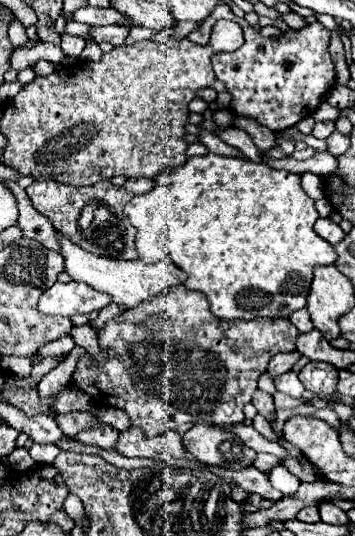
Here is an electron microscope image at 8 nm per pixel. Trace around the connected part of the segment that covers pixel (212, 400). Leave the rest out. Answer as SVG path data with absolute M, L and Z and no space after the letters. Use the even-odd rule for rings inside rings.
M175 286L173 290L169 290L165 296L155 296L155 300L147 300L145 304L139 304L137 308L131 308L131 310L125 310L121 316L109 320L103 330L99 332L99 346L107 352L107 360L103 364L97 364L93 358L89 356L83 356L79 358L77 362L77 368L71 376L71 386L77 386L79 390L83 390L85 394L89 394L95 402L95 406L113 406L113 408L119 408L123 412L127 412L129 420L133 426L139 426L147 436L157 436L157 434L163 434L167 432L169 428L175 428L175 426L181 426L181 424L211 424L211 426L229 426L229 424L239 424L243 422L243 406L251 402L251 394L255 392L257 388L257 380L259 376L267 370L267 364L269 360L279 354L279 352L293 352L295 350L295 338L297 338L297 328L291 324L289 318L255 318L255 320L219 320L213 316L213 312L209 310L209 302L207 298L201 294L201 292L195 292L195 290L189 290L185 286ZM147 316L163 316L163 322L165 326L159 330L159 332L151 332L149 328L145 328L143 320L147 320Z

